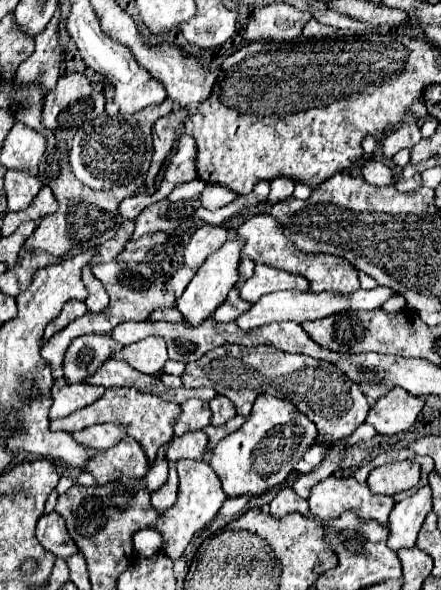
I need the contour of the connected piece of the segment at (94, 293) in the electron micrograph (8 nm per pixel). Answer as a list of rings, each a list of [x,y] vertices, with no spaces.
[[[91,261],[83,269],[83,283],[85,283],[87,291],[89,291],[89,297],[85,299],[85,303],[87,303],[87,309],[91,313],[97,313],[97,311],[105,309],[105,305],[109,303],[109,295],[107,295],[105,287],[101,285],[101,281],[97,281],[95,277],[91,277],[91,265],[95,265],[95,261]]]

